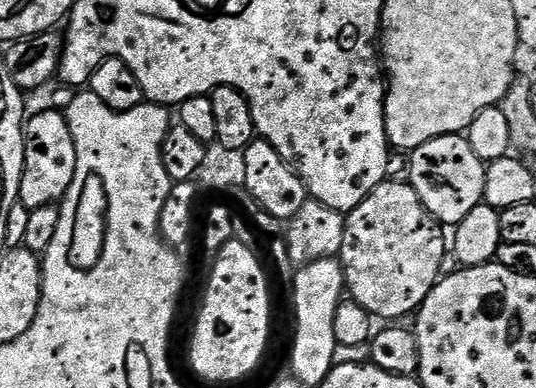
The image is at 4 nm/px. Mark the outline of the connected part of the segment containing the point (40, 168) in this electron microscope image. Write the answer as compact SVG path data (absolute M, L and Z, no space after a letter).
M44 109L24 123L24 166L20 184L19 204L28 210L56 205L64 200L74 171L78 167L78 151L74 151L74 135L70 135L68 118L56 109Z

